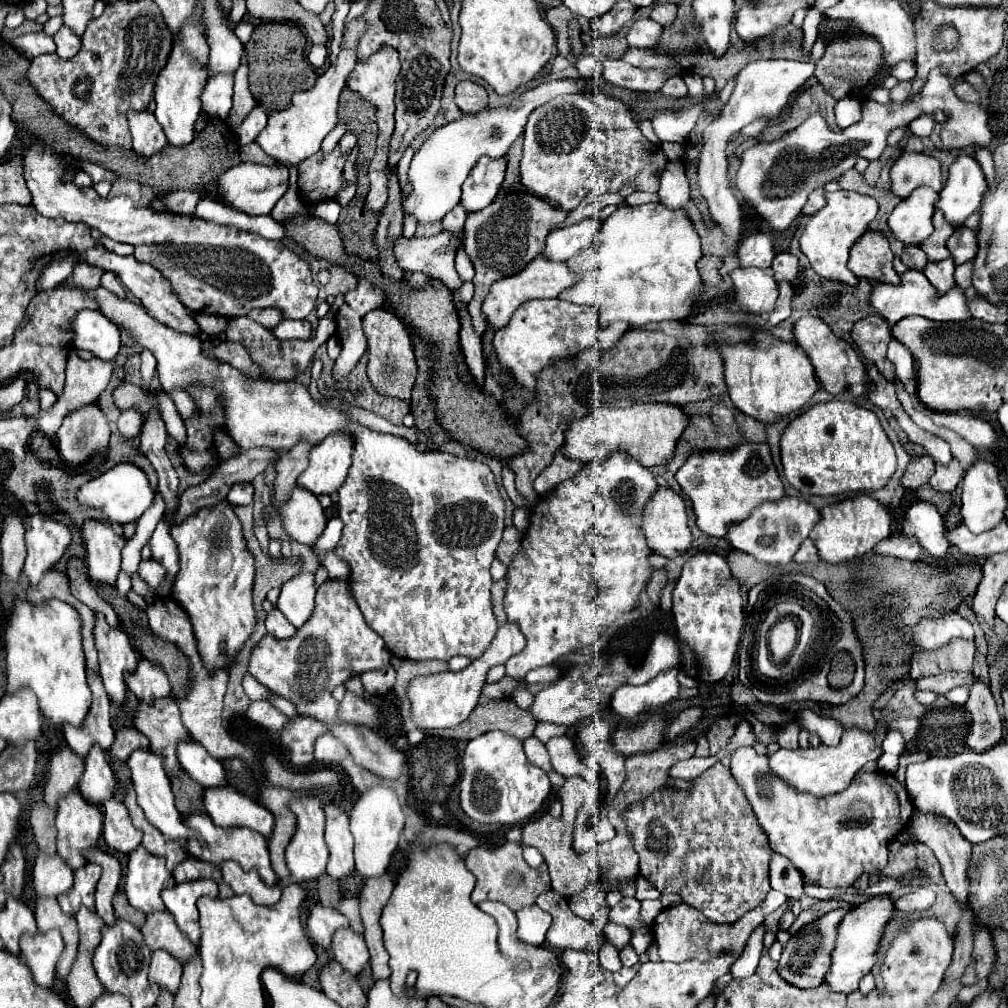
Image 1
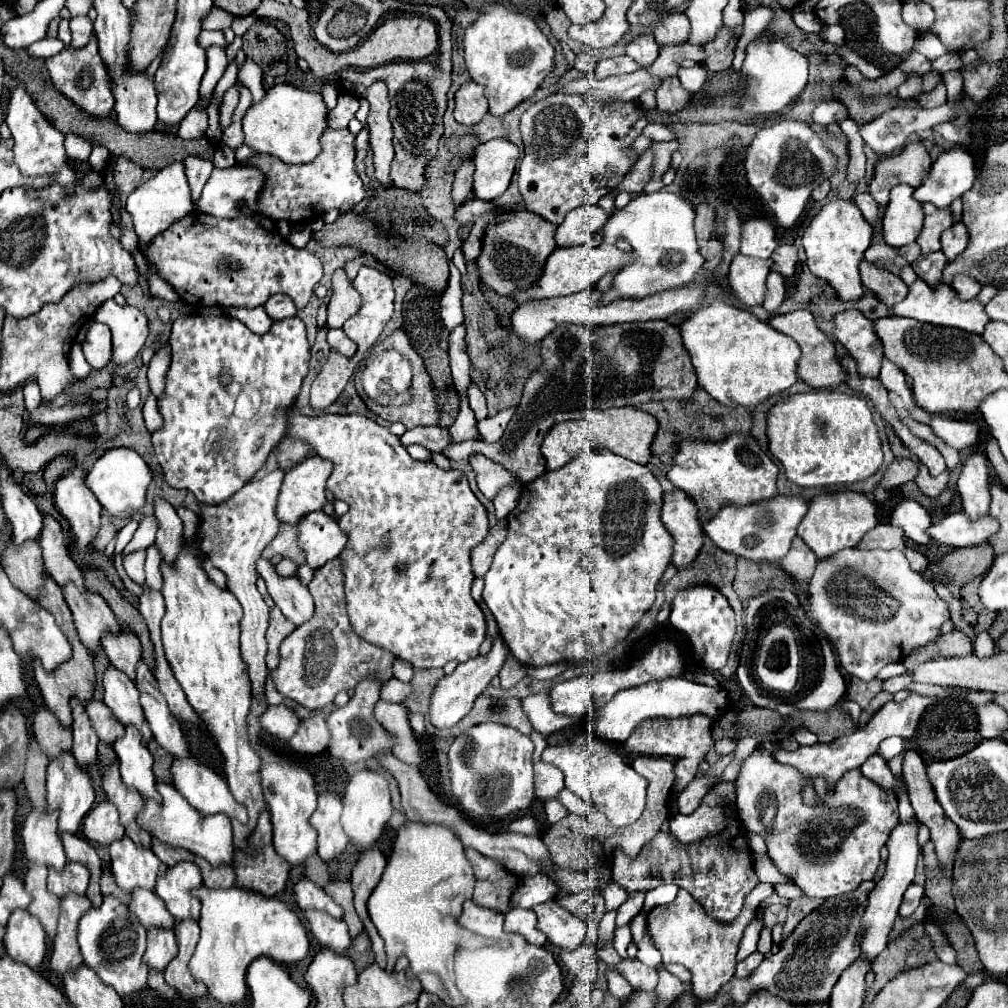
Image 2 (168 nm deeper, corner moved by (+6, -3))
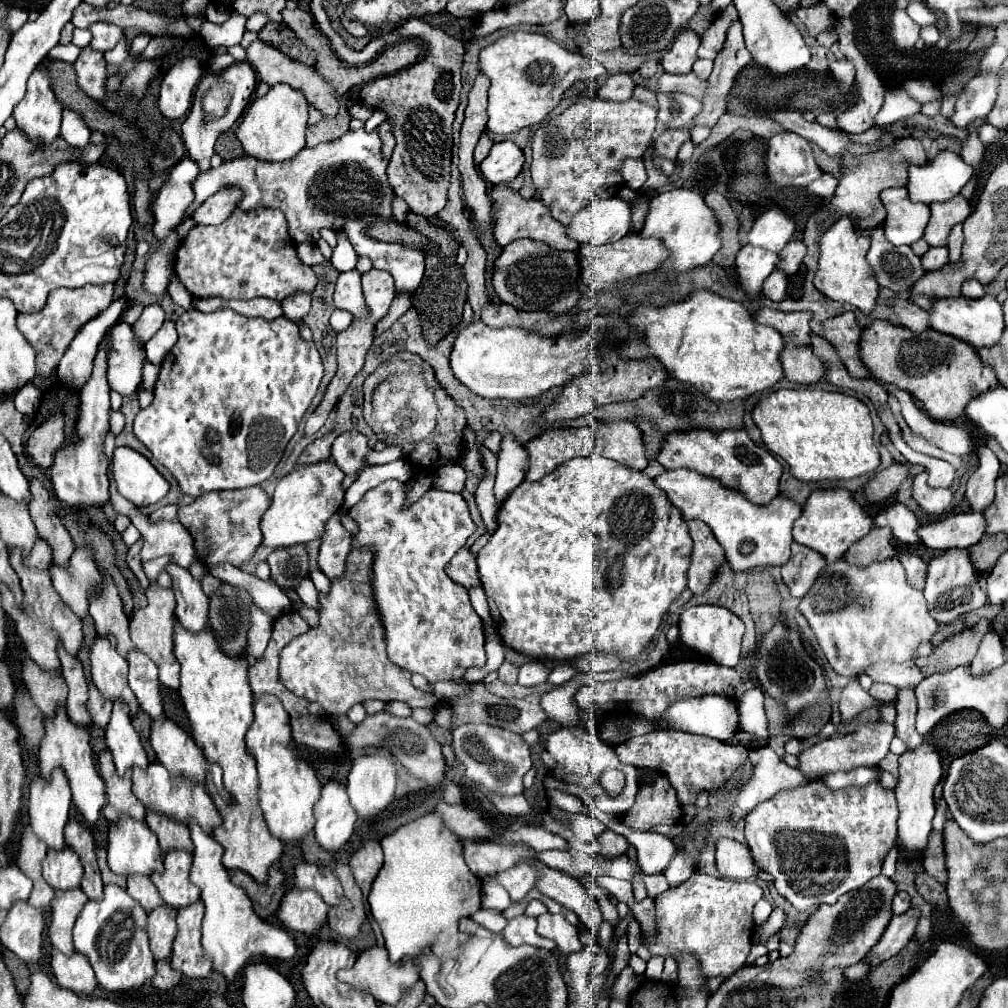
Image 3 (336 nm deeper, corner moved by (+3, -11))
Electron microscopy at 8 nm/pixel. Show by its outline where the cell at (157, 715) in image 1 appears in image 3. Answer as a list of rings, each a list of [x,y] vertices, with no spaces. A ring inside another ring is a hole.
[[[97,637],[91,647],[93,685],[107,701],[125,703],[133,715],[139,713],[139,703],[127,685],[127,661],[113,649],[113,641]]]

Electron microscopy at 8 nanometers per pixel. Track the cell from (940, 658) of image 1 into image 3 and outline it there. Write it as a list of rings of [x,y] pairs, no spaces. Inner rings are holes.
[[[979,621],[977,627],[965,629],[949,637],[947,641],[935,647],[929,656],[916,658],[915,664],[926,676],[950,671],[959,665],[969,665],[977,653],[979,641],[989,629],[991,625],[987,621]]]

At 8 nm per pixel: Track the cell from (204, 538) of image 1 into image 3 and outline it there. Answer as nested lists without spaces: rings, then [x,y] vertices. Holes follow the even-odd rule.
[[[177,619],[173,625],[173,653],[181,665],[181,687],[179,695],[183,699],[189,723],[193,727],[193,737],[201,745],[207,761],[217,763],[223,769],[225,789],[231,793],[235,805],[225,805],[215,789],[211,789],[215,805],[223,817],[221,827],[213,833],[223,845],[223,865],[229,871],[245,871],[255,881],[265,881],[267,867],[277,863],[283,845],[271,837],[265,815],[257,801],[257,769],[253,755],[249,755],[245,745],[245,733],[253,721],[253,693],[249,687],[249,661],[245,655],[229,657],[221,645],[217,645],[215,631],[205,625],[203,631],[191,633]]]

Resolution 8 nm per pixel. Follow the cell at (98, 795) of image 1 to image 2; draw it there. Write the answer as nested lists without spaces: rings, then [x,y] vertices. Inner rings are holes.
[[[74,701],[72,705],[72,735],[74,735],[74,747],[72,753],[76,757],[76,761],[88,765],[96,761],[96,745],[98,745],[98,735],[94,733],[92,725],[90,725],[90,717],[84,711],[82,703]]]

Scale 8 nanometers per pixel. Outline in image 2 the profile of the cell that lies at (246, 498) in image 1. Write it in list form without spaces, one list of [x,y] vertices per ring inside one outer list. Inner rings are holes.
[[[178,315],[178,319],[172,323],[172,333],[170,333],[168,343],[170,343],[170,349],[172,349],[172,361],[170,361],[170,367],[168,367],[168,373],[166,373],[164,391],[158,397],[158,411],[160,411],[164,423],[162,423],[160,429],[156,429],[152,433],[152,445],[154,445],[154,451],[156,451],[156,459],[162,465],[164,479],[170,487],[188,489],[196,495],[198,501],[216,505],[216,503],[222,503],[224,499],[228,499],[230,495],[234,495],[238,489],[242,489],[264,467],[268,455],[278,445],[278,441],[284,437],[284,433],[286,433],[286,411],[296,403],[296,397],[300,393],[300,385],[302,385],[302,381],[304,381],[304,377],[310,369],[310,345],[306,341],[306,329],[304,329],[304,323],[302,323],[300,317],[288,317],[288,319],[282,319],[282,321],[274,321],[270,333],[256,335],[234,317],[216,317],[216,315],[186,317],[186,315]],[[224,369],[230,371],[230,375],[234,377],[234,381],[228,387],[222,387],[220,381],[218,381],[220,371],[224,371]]]

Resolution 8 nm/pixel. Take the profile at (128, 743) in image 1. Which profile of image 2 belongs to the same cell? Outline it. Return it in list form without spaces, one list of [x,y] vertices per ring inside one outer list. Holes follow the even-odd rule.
[[[90,699],[86,703],[86,711],[90,715],[90,721],[92,721],[92,727],[94,727],[96,735],[102,741],[112,745],[118,737],[124,735],[124,725],[118,719],[114,719],[114,713],[110,713],[110,709],[102,701]]]

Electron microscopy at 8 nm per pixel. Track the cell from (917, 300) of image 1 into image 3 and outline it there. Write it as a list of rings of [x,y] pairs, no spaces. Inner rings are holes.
[[[961,295],[961,297],[951,297],[951,299],[943,297],[943,299],[931,299],[931,301],[933,301],[933,305],[927,311],[931,327],[939,333],[947,333],[957,339],[963,339],[969,345],[973,345],[975,349],[995,345],[1005,329],[1005,323],[1001,317],[1001,305],[997,303],[997,299],[993,295],[981,297],[981,299],[967,299]]]

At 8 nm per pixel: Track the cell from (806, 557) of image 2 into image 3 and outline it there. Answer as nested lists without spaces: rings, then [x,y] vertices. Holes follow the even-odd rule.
[[[793,543],[791,551],[791,559],[785,567],[781,567],[783,583],[789,587],[793,597],[803,597],[827,563],[819,553],[799,543]]]

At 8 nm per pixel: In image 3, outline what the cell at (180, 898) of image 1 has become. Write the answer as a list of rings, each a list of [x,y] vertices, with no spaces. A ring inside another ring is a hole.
[[[173,851],[165,855],[165,873],[157,873],[157,877],[151,877],[155,887],[159,889],[161,899],[165,905],[173,909],[183,909],[193,903],[197,903],[201,897],[197,889],[189,883],[189,871],[191,871],[193,857],[185,851]]]

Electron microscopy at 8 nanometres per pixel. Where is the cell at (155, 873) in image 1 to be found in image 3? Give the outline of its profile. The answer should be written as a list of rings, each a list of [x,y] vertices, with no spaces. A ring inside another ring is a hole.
[[[129,817],[111,825],[107,857],[111,871],[123,877],[163,873],[157,837],[153,837],[147,825]]]

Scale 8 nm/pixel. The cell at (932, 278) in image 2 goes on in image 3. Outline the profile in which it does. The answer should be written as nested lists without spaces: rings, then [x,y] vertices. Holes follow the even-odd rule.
[[[931,247],[931,249],[921,257],[921,261],[923,261],[923,267],[925,267],[927,273],[929,273],[929,271],[937,271],[937,269],[943,269],[943,267],[949,263],[949,253],[947,253],[945,247],[937,247],[937,249]]]

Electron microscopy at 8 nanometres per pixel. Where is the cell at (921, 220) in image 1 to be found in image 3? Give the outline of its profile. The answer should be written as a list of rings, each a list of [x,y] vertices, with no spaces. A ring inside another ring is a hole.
[[[905,187],[885,189],[881,193],[881,201],[887,209],[887,217],[883,221],[887,241],[893,245],[913,245],[923,237],[929,221],[927,205],[913,203]]]

